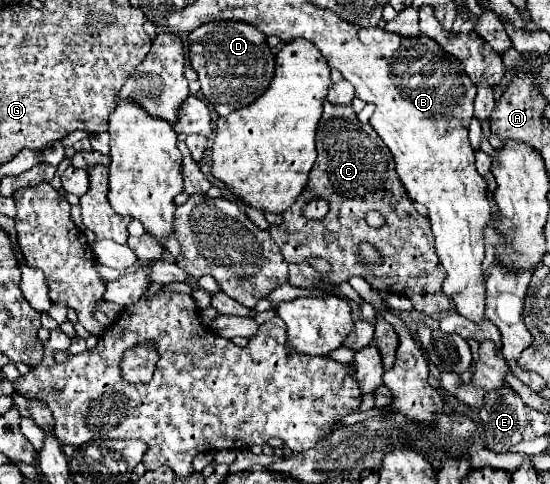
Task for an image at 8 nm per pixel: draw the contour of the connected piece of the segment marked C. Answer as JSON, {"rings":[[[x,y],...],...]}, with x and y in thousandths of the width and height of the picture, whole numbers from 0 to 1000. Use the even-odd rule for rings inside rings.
{"rings":[[[587,213],[587,238],[584,250],[576,258],[576,267],[584,275],[576,275],[576,312],[580,324],[573,333],[573,345],[562,357],[562,374],[558,386],[551,390],[551,399],[540,407],[540,415],[533,419],[533,428],[525,436],[515,440],[515,465],[511,469],[493,469],[493,494],[504,502],[504,510],[511,514],[511,527],[518,531],[518,539],[525,543],[525,585],[533,593],[573,593],[584,581],[591,585],[624,585],[642,568],[660,572],[678,597],[685,601],[707,601],[707,605],[729,605],[736,614],[747,618],[751,634],[773,651],[791,651],[791,647],[809,647],[820,638],[820,618],[813,610],[805,610],[802,585],[809,576],[809,560],[805,548],[798,543],[798,531],[791,527],[791,510],[787,510],[787,494],[784,494],[784,473],[776,465],[776,448],[762,444],[751,428],[751,415],[744,415],[740,395],[733,395],[733,382],[725,378],[725,366],[718,362],[718,337],[711,329],[711,316],[704,312],[700,295],[689,287],[689,279],[682,275],[682,267],[667,254],[660,258],[642,221],[620,221],[620,217],[602,217],[602,213]],[[569,407],[587,407],[602,436],[587,457],[565,457],[555,452],[547,444],[547,432],[569,411]],[[685,432],[696,448],[700,448],[700,465],[689,473],[678,473],[664,461],[664,444]],[[656,502],[675,502],[685,519],[693,519],[693,543],[689,548],[664,548],[653,531],[653,506]],[[562,531],[587,531],[595,535],[605,556],[598,564],[580,564],[573,556],[565,556],[555,539]]]}

